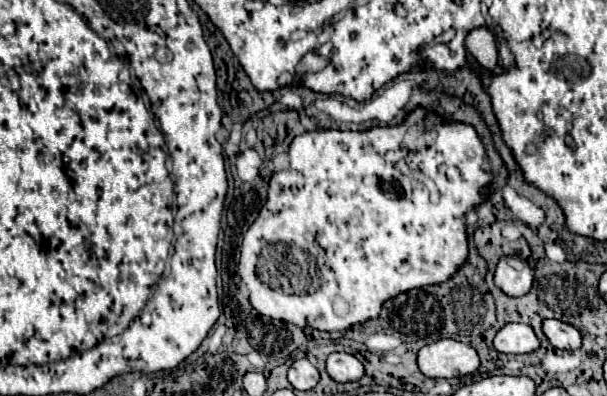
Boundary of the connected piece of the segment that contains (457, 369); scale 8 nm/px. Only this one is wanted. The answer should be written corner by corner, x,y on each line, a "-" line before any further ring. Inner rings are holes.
437,340
417,352
417,364
429,378
459,378
479,368
479,356
463,342

